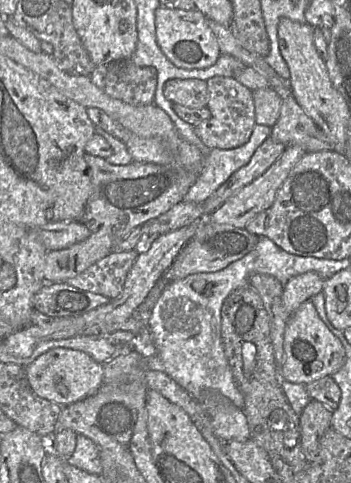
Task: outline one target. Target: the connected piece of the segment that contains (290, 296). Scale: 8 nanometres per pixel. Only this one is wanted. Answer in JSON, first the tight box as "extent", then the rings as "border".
{"extent":[282,271,326,316],"border":[[[309,271],[292,277],[283,285],[282,302],[285,310],[291,316],[297,308],[314,295],[323,292],[326,278]]]}

